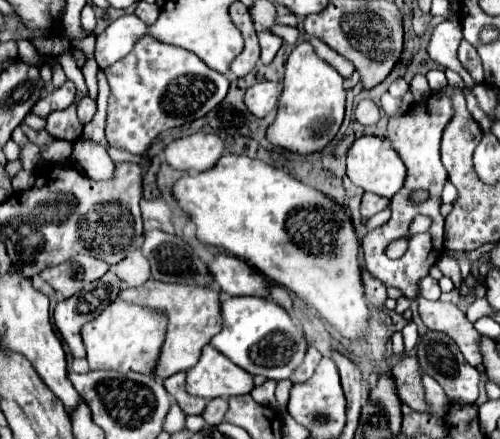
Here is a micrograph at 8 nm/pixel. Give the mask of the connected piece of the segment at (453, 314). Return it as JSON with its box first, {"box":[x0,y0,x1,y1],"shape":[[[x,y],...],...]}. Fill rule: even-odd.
{"box":[418,298,484,366],"shape":[[[418,298],[418,312],[420,314],[442,314],[442,326],[448,336],[460,346],[462,354],[476,356],[476,366],[484,362],[480,352],[480,332],[472,326],[472,322],[466,318],[466,314],[460,314],[460,308],[452,302],[442,300],[426,300]]]}

